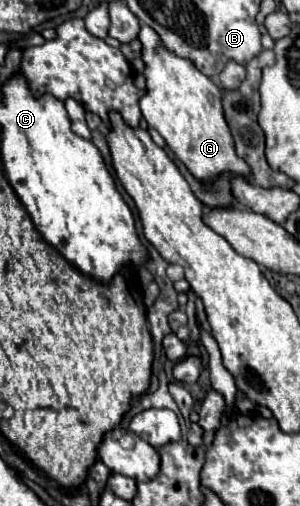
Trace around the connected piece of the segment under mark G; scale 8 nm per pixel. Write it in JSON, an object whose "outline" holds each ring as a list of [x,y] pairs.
{"outline":[[[143,25],[137,39],[141,41],[141,59],[145,63],[143,75],[147,81],[145,97],[141,97],[139,103],[147,125],[161,133],[169,149],[199,181],[211,181],[213,175],[219,175],[221,171],[247,177],[251,169],[235,153],[235,143],[223,117],[219,85],[203,75],[191,61],[179,59],[175,53],[165,49],[151,27]]]}

